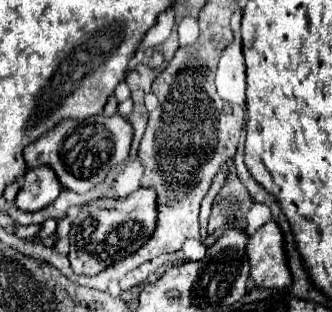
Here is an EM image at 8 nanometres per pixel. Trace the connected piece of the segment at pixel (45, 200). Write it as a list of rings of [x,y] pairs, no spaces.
[[[48,166],[30,168],[24,178],[26,182],[16,196],[16,206],[20,206],[20,210],[36,212],[52,204],[62,192],[60,180],[56,180],[56,174]]]

